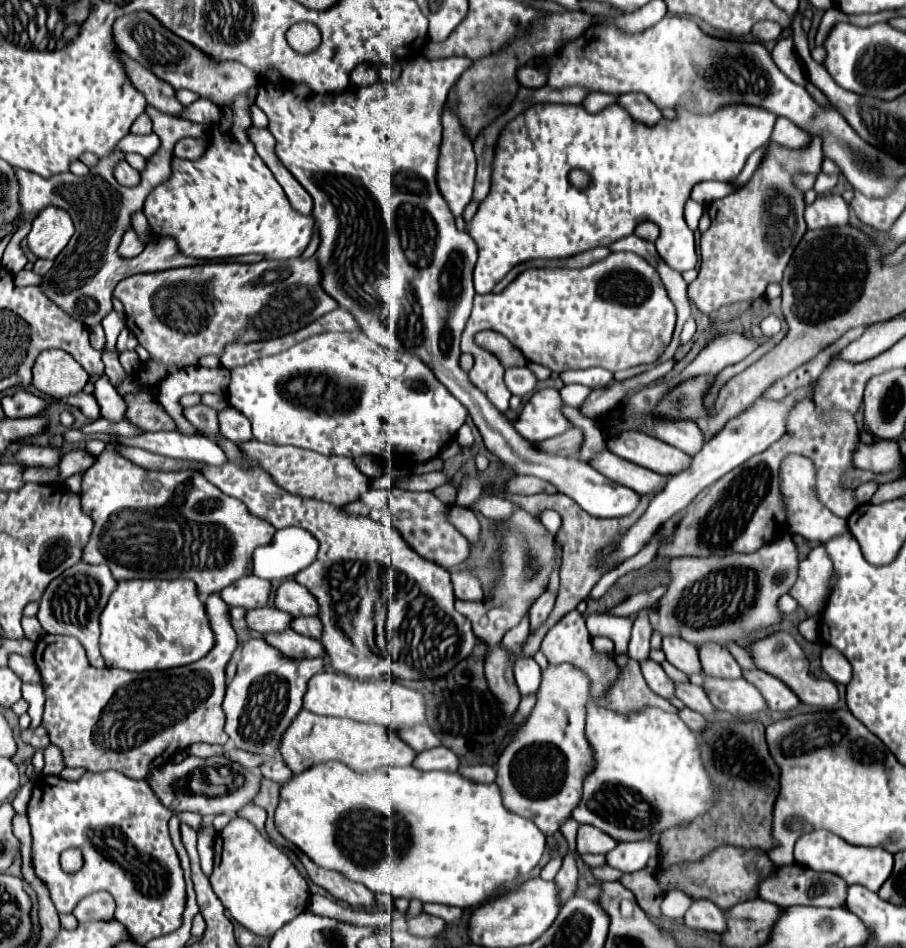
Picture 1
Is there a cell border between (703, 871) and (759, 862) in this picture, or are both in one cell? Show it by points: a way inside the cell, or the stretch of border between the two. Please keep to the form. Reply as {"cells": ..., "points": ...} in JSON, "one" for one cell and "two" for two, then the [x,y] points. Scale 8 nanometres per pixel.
{"cells":"one","points":[[745,877]]}

